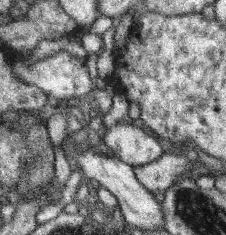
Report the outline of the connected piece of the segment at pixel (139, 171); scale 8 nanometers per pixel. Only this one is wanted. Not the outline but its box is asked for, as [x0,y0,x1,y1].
[133,151,202,192]

